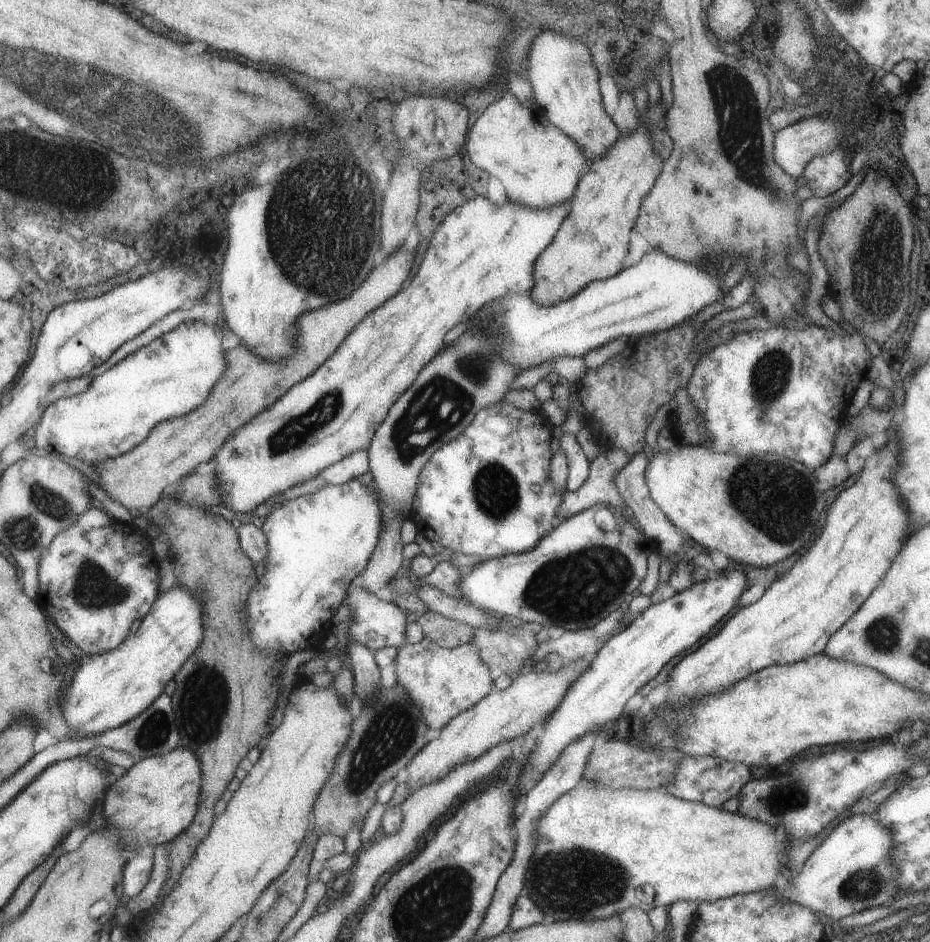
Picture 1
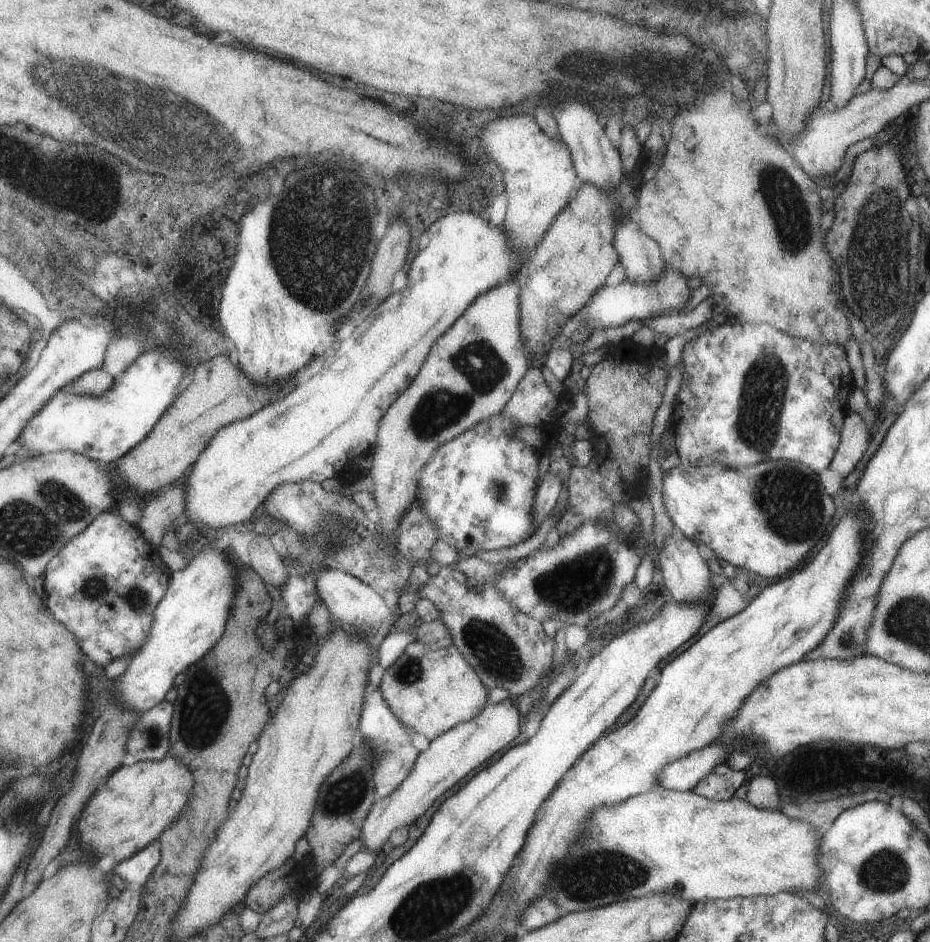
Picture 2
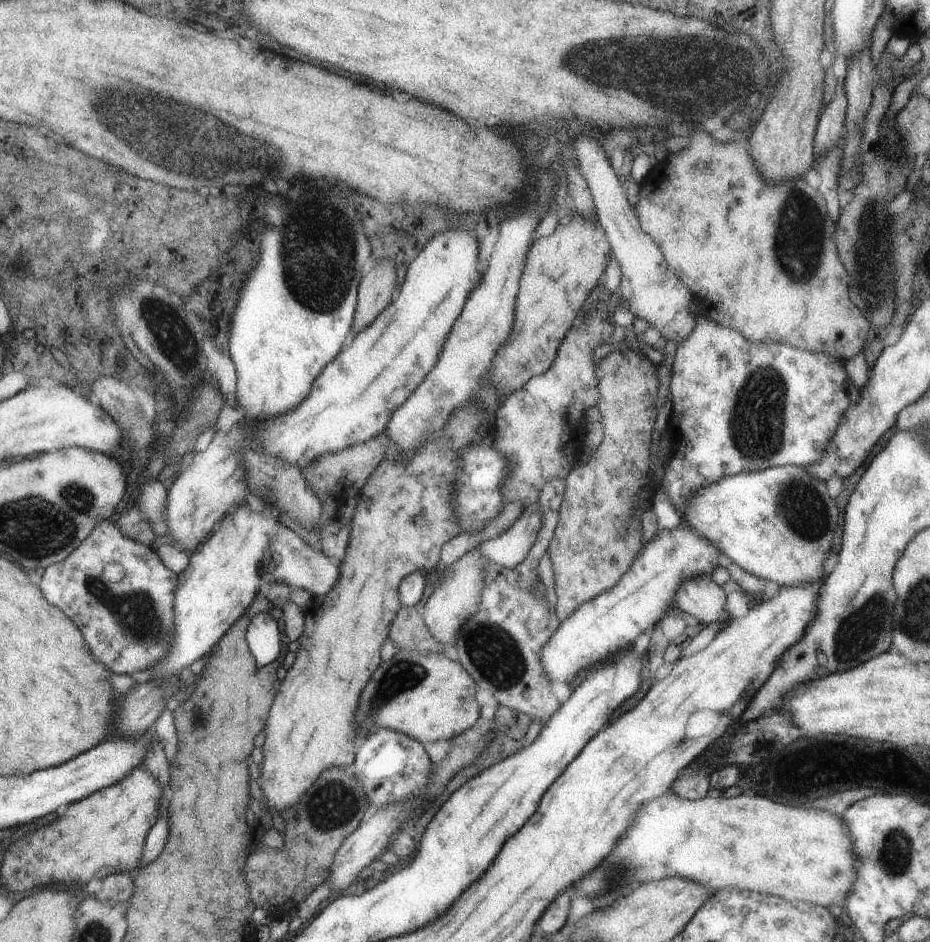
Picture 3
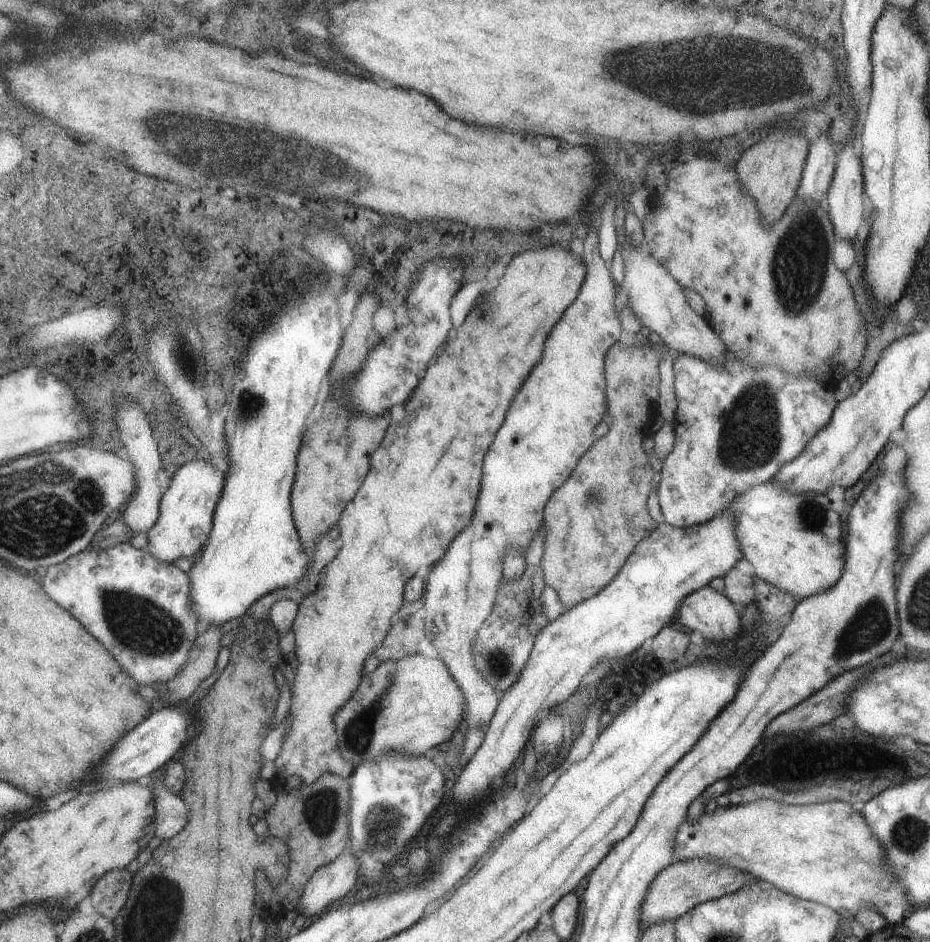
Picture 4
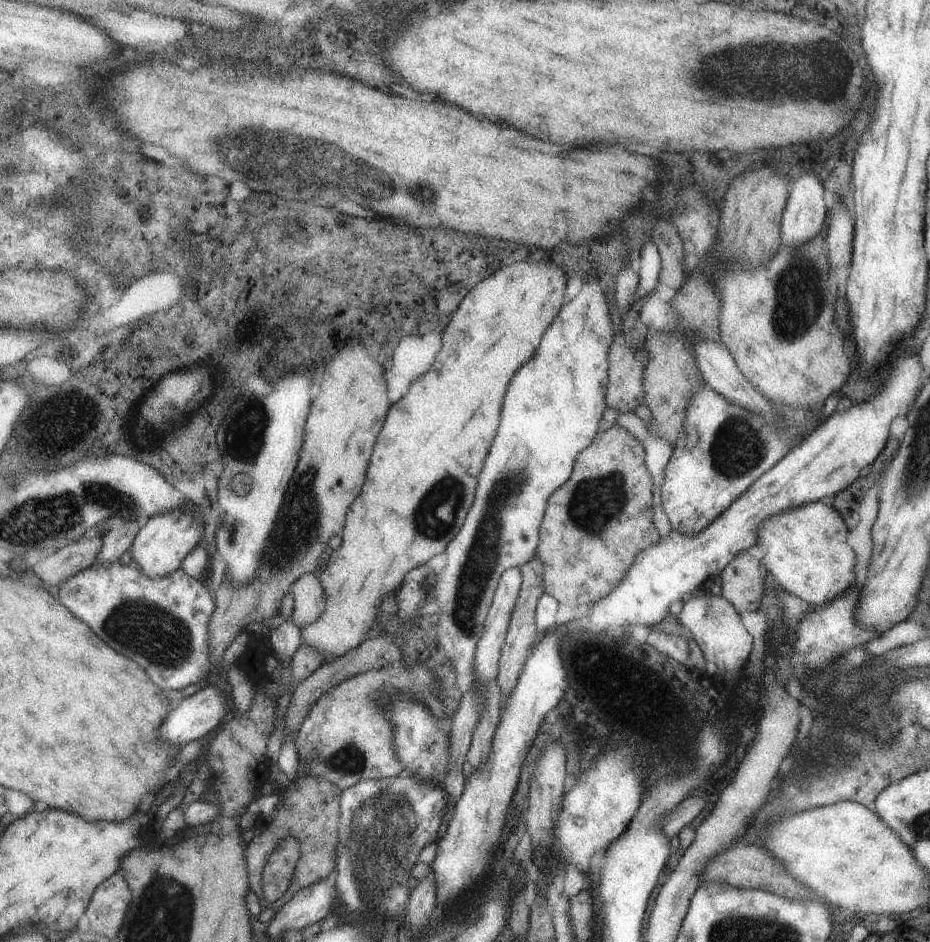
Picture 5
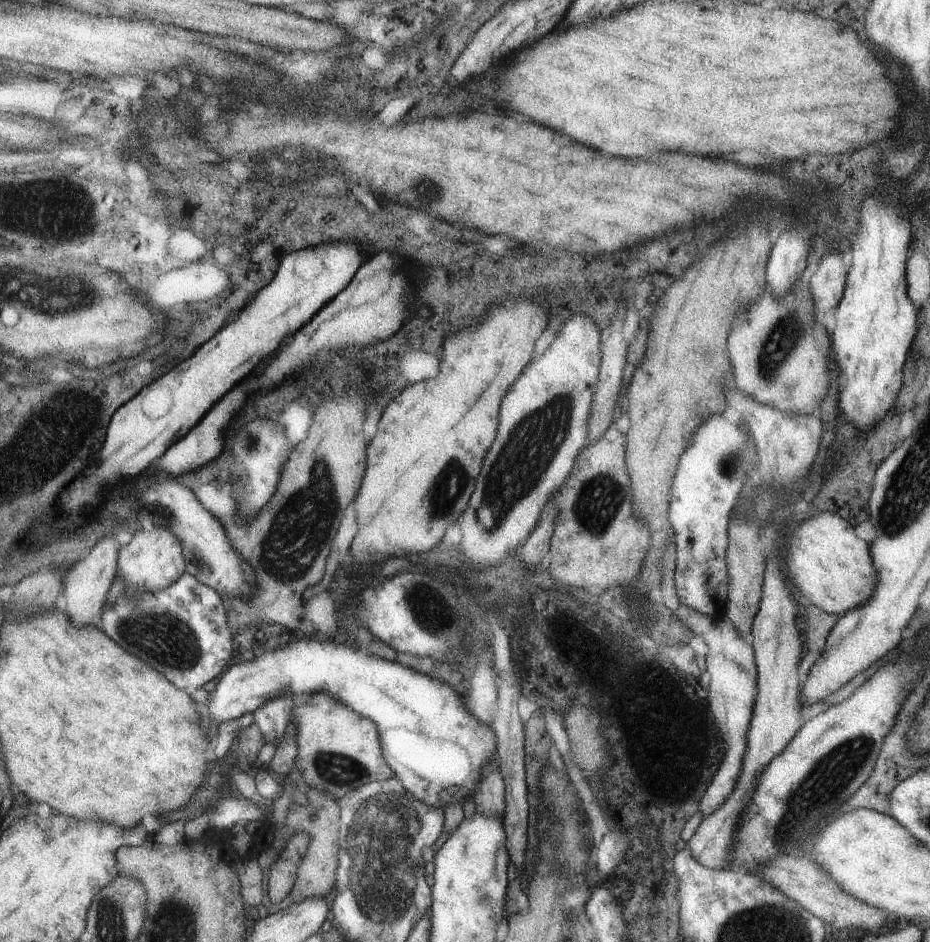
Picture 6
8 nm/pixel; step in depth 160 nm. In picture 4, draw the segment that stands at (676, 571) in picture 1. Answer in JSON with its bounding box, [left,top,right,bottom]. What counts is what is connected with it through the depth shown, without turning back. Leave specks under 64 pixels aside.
[674,585,741,642]

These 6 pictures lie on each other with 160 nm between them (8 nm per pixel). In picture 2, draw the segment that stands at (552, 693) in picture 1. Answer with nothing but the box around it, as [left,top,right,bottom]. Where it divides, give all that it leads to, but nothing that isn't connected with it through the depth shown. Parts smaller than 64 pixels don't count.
[359,698,522,853]

